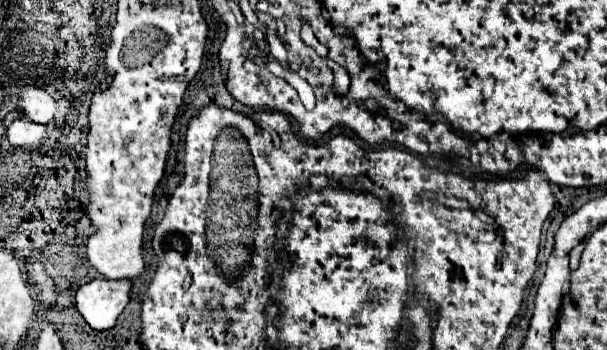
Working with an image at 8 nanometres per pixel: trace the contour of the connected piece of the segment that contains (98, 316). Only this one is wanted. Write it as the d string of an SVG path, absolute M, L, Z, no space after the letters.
M96 278L76 292L76 308L94 330L110 330L130 302L130 290L132 280L128 278Z

